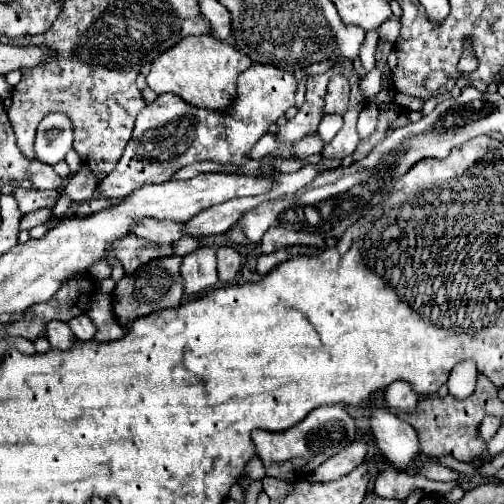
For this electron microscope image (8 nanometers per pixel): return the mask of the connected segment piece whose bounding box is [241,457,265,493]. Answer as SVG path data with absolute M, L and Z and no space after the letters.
M253 457L249 461L249 465L245 465L245 471L243 471L243 477L241 477L241 489L243 489L243 493L249 489L249 483L265 477L263 471L265 471L265 467L261 465L261 459L257 459L257 457Z

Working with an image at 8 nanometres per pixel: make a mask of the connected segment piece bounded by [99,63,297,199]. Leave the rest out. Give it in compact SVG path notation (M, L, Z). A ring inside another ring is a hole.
M253 63L237 81L237 97L233 99L231 111L213 113L207 109L193 107L181 97L165 93L147 105L135 123L133 137L125 147L121 161L115 171L99 183L99 193L107 199L125 197L129 191L151 183L169 181L181 167L195 161L217 161L243 165L249 161L249 149L267 133L279 117L295 105L297 79L273 65Z

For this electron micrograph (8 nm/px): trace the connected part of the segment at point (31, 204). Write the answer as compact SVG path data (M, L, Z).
M17 187L15 189L15 199L17 205L21 209L21 213L31 213L35 209L53 209L57 199L59 199L59 191L39 191L39 189L23 189Z

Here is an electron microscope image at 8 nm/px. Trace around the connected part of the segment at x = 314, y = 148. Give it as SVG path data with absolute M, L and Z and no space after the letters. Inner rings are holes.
M309 135L309 137L301 139L299 143L295 143L295 151L293 151L293 153L295 153L299 159L307 159L307 157L311 157L311 155L315 155L315 153L321 153L321 149L323 149L321 137L319 137L319 135Z

